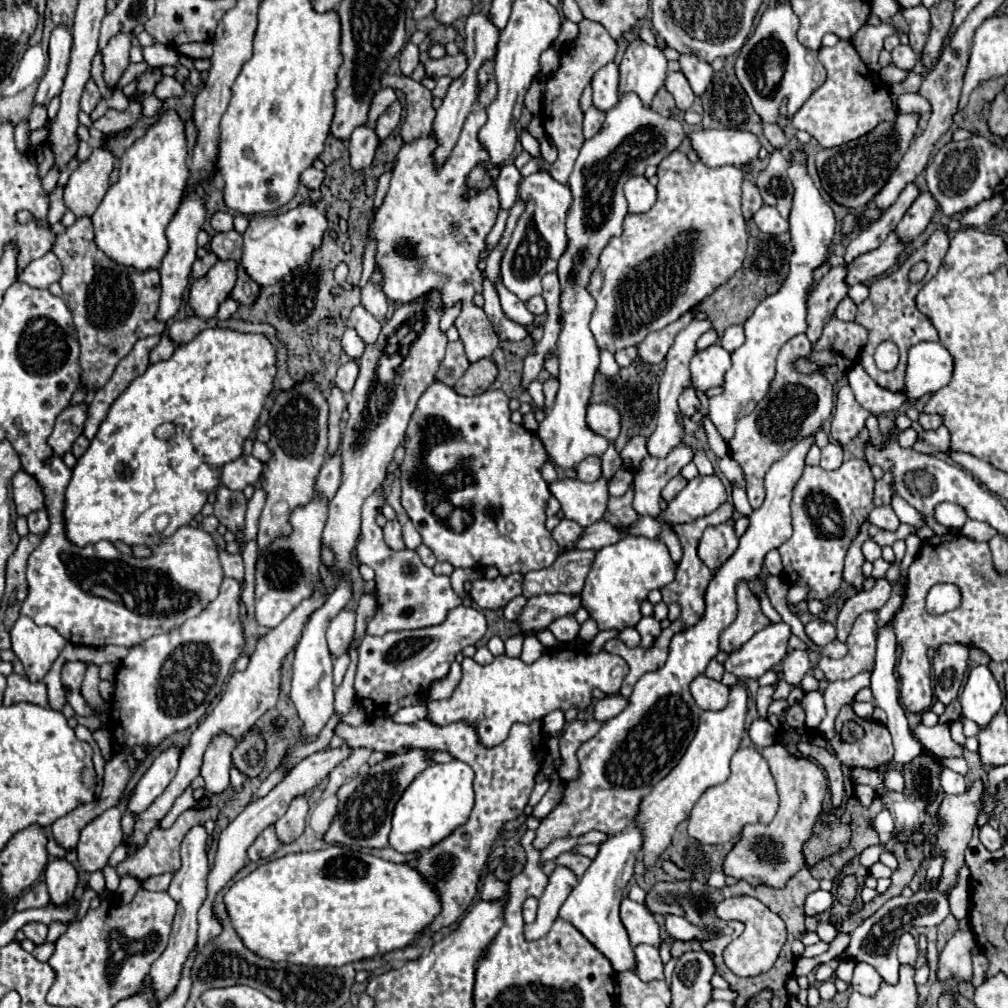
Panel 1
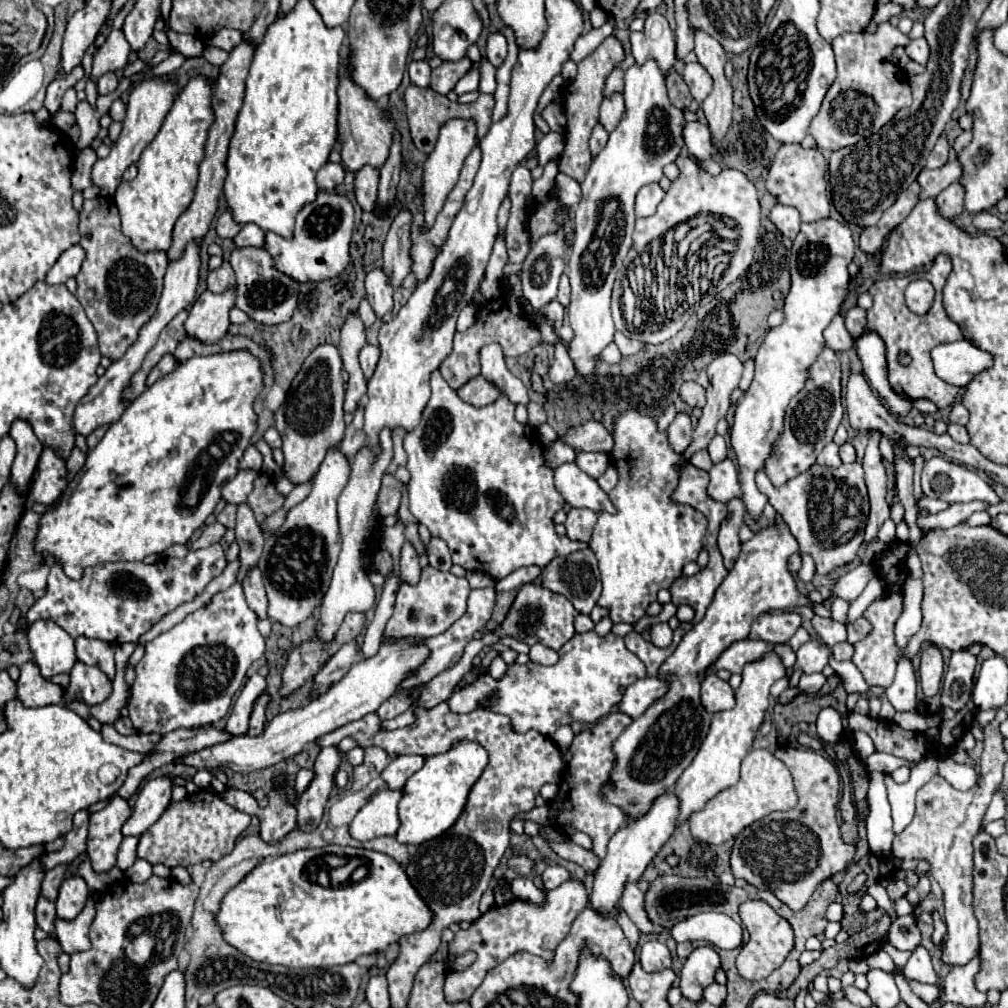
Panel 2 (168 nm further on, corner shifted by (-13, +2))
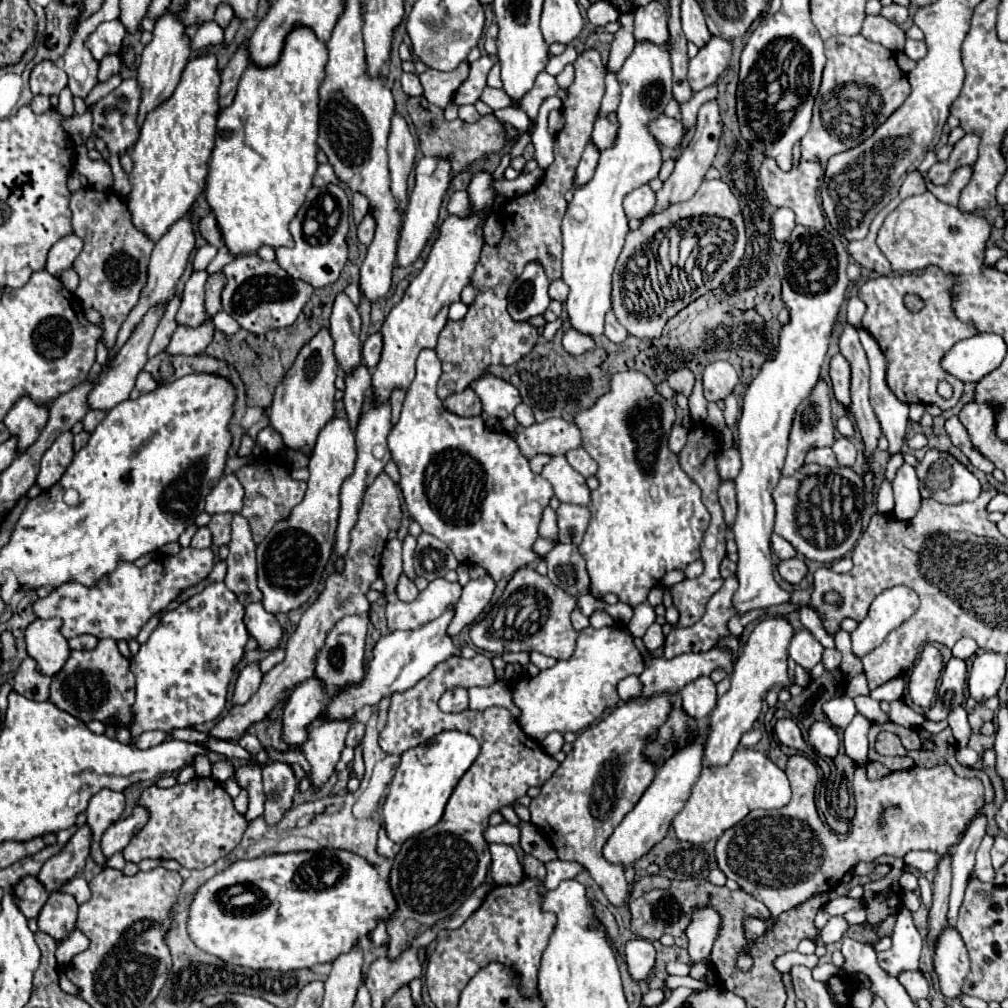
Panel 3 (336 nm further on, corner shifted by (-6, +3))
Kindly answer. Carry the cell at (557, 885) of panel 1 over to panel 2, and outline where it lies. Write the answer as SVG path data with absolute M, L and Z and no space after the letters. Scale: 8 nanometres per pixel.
M569 879L557 889L547 893L545 907L535 907L527 901L515 899L509 905L493 907L485 915L481 915L477 921L471 923L469 929L461 929L455 933L455 939L449 943L449 957L455 957L459 953L465 953L469 949L477 951L477 961L463 973L449 973L445 979L445 997L447 1001L461 1001L469 999L473 991L483 983L485 973L503 963L509 955L517 951L529 951L533 955L545 957L547 961L553 959L553 951L559 945L559 941L569 933L573 919L587 907L587 889L583 881Z

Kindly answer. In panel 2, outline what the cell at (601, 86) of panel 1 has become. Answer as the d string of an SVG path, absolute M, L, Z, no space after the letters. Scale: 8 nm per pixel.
M613 93L611 97L605 97L603 103L601 103L601 125L607 129L607 131L613 131L621 119L625 111L625 103L623 103L623 97L621 93Z

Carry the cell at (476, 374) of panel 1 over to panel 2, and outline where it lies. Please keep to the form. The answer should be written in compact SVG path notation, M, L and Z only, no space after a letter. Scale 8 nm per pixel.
M481 375L473 377L471 381L467 381L457 393L459 393L459 397L463 401L467 401L467 403L471 403L475 407L489 405L489 403L493 403L501 395L501 391L491 381L487 381Z

